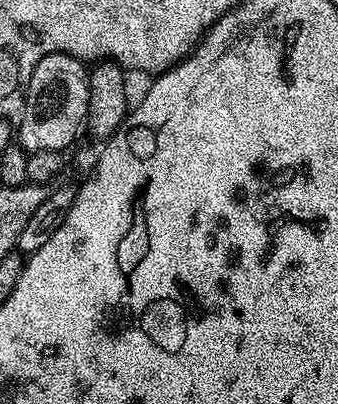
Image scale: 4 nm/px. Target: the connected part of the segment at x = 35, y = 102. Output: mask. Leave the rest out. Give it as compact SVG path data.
M63 52L48 54L36 62L36 66L25 77L26 105L22 108L22 121L16 124L16 140L23 152L31 154L36 151L56 151L65 153L66 147L81 133L86 120L88 98L90 97L90 73L83 61Z

